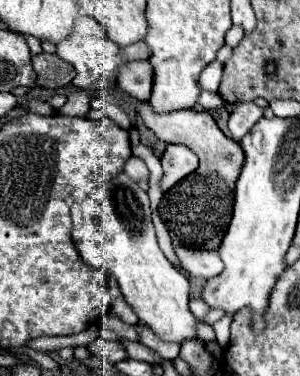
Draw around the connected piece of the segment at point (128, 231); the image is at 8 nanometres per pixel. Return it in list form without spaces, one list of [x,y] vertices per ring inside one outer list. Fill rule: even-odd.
[[[125,172],[115,176],[107,184],[109,200],[111,200],[111,212],[109,216],[103,216],[103,220],[97,224],[97,242],[105,248],[105,252],[111,256],[111,274],[117,278],[117,284],[127,300],[127,304],[135,310],[141,322],[151,326],[155,334],[159,334],[163,340],[171,342],[183,342],[187,338],[195,338],[195,316],[189,310],[189,282],[183,274],[179,274],[179,268],[175,268],[165,254],[161,252],[157,238],[155,238],[155,228],[151,222],[151,208],[149,208],[149,196],[145,190],[139,188],[135,180],[131,180]]]

